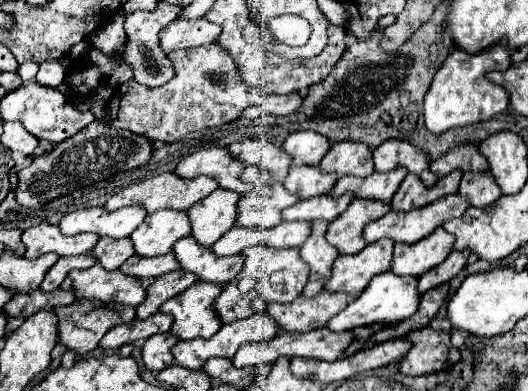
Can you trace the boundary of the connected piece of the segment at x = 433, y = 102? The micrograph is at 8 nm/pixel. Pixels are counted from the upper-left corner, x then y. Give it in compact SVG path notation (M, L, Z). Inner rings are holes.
M498 41L496 45L470 55L462 49L452 51L442 67L436 71L432 85L424 99L424 117L428 131L440 135L450 127L462 127L478 121L488 121L490 117L506 111L508 107L508 91L502 85L488 81L486 73L490 71L506 71L512 65L510 49L506 41Z

